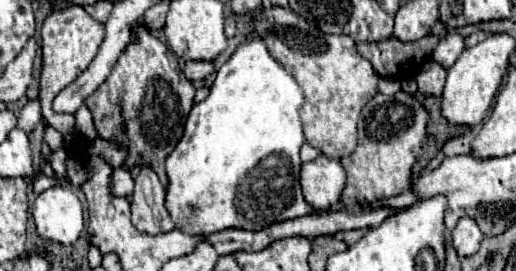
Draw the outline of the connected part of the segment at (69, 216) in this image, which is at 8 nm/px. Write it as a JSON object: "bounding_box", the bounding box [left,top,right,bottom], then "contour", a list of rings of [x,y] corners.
{"bounding_box":[32,185,84,245],"contour":[[[54,185],[40,193],[32,205],[32,219],[40,239],[70,245],[84,229],[82,203],[66,185]]]}

